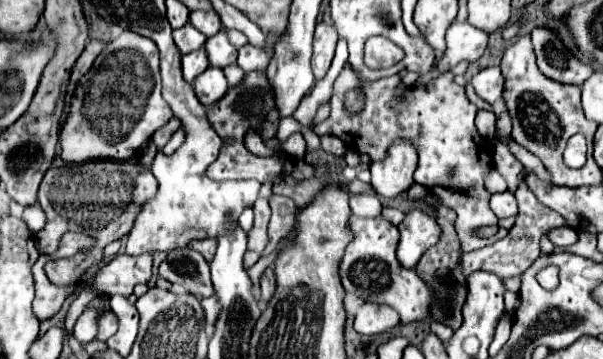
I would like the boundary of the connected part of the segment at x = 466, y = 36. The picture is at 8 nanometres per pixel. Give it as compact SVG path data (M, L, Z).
M454 21L446 31L446 51L438 59L436 67L440 73L446 73L460 61L474 63L482 57L486 45L488 45L488 35L484 31L478 31L470 23Z

